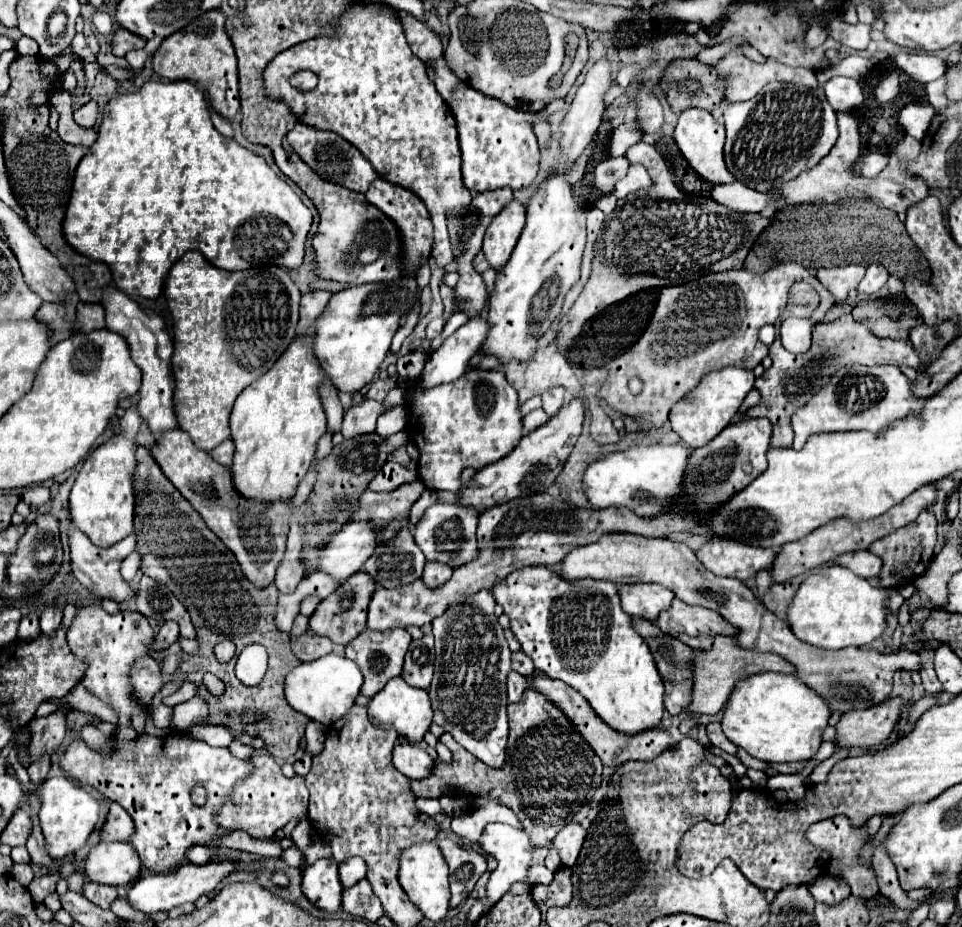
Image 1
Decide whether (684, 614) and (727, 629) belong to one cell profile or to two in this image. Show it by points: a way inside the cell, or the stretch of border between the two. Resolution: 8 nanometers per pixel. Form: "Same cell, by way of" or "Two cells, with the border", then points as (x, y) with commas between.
Same cell, by way of (704, 622)

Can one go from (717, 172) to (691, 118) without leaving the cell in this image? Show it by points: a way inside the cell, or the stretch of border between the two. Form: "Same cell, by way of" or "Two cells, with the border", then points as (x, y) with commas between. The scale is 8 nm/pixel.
Same cell, by way of (709, 144)

